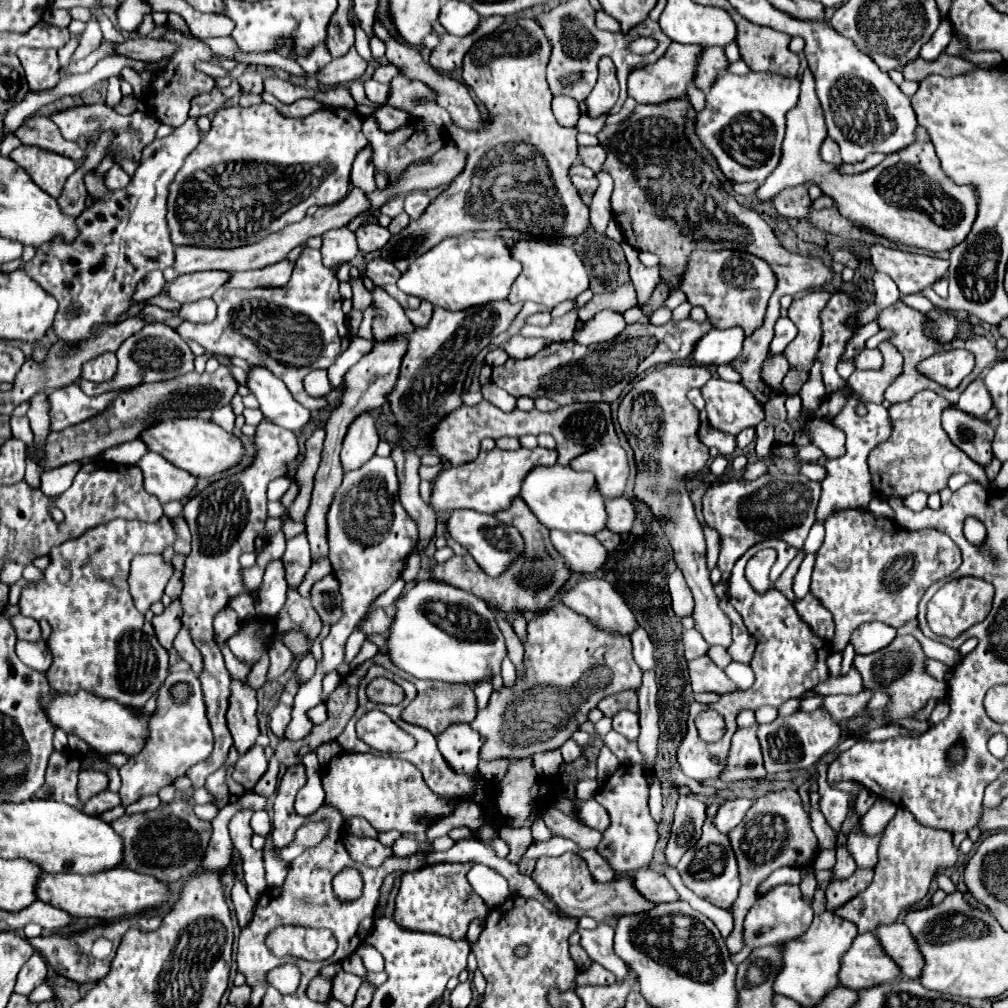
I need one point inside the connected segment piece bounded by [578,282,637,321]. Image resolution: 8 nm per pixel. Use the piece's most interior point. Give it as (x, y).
(624, 297)

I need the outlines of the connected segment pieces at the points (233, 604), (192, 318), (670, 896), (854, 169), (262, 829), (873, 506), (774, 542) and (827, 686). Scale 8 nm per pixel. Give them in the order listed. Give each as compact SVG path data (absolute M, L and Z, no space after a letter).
M242 594L233 598L229 603L229 607L237 613L241 621L244 621L248 616L255 616L254 602L252 595Z
M204 299L194 303L184 303L178 310L178 317L190 323L208 323L216 319L216 303L213 299Z
M638 869L634 873L634 889L646 899L646 901L654 901L654 903L670 903L678 899L678 893L674 891L674 887L670 885L670 881L652 869Z
M872 153L872 155L868 155L868 159L866 159L864 163L844 165L844 167L840 167L840 171L844 171L844 173L860 173L860 171L868 171L868 169L872 169L872 167L880 165L884 159L886 159L886 157L884 157L882 153Z
M266 811L254 812L250 825L252 825L252 831L254 833L258 833L258 835L264 837L270 831L270 817L268 817L268 813Z
M874 497L874 499L870 501L868 509L870 509L876 517L888 517L888 519L894 519L892 507L888 505L888 501L884 501L884 499L880 499L880 497Z
M768 539L768 541L762 541L762 543L756 543L756 545L754 545L754 549L764 549L764 547L772 547L772 549L776 549L776 553L778 553L778 559L776 559L776 563L774 563L774 567L772 567L772 581L776 581L776 579L780 577L780 573L788 567L788 563L790 563L798 553L796 553L796 549L792 549L792 545L780 541L780 539Z
M850 669L850 673L846 677L834 677L830 675L828 681L822 681L820 685L816 685L816 693L820 695L834 695L834 693L860 693L864 689L862 685L862 679L858 675L856 669Z

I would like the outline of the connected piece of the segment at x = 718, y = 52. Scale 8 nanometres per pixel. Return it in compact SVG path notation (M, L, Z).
M706 47L706 49L702 49L700 61L696 65L694 85L706 93L710 89L712 81L716 79L716 75L720 71L724 71L726 67L728 67L728 61L724 57L724 49L722 47Z

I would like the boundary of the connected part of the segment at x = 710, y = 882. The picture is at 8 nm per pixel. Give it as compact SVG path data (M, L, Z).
M716 803L706 809L708 817L706 817L704 829L702 829L704 833L702 833L702 837L698 839L696 847L692 847L692 849L688 849L688 851L684 853L684 857L680 859L680 863L676 865L676 869L678 869L678 873L680 873L682 881L684 881L684 885L686 885L690 891L694 891L698 897L710 901L712 905L716 905L716 907L720 907L720 909L730 909L732 903L734 903L736 897L738 897L740 879L738 879L736 857L734 857L734 851L732 851L732 847L730 847L728 837L726 837L724 833L716 831L714 825L712 825L712 817L714 817L716 809L718 809Z

